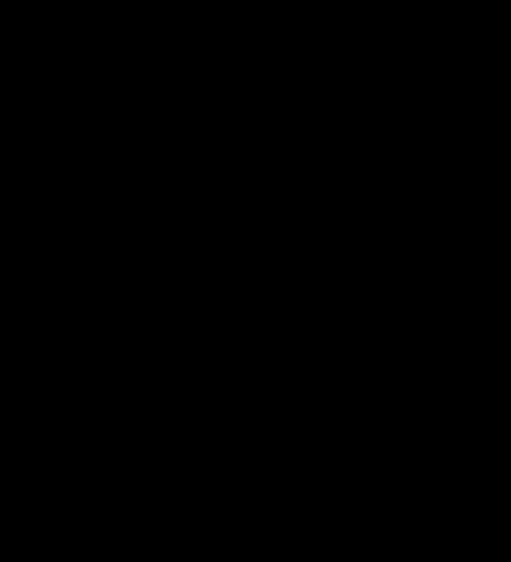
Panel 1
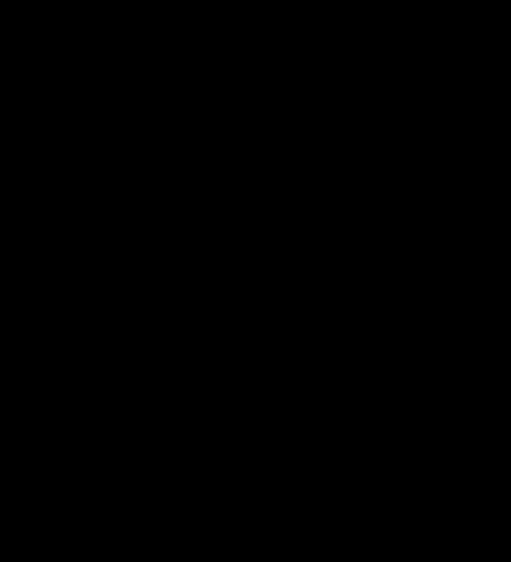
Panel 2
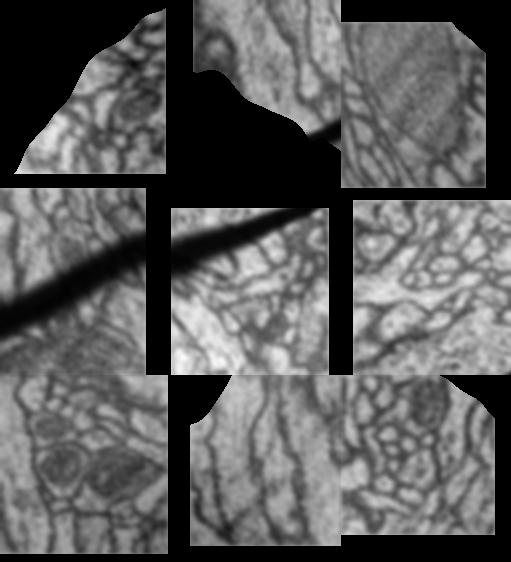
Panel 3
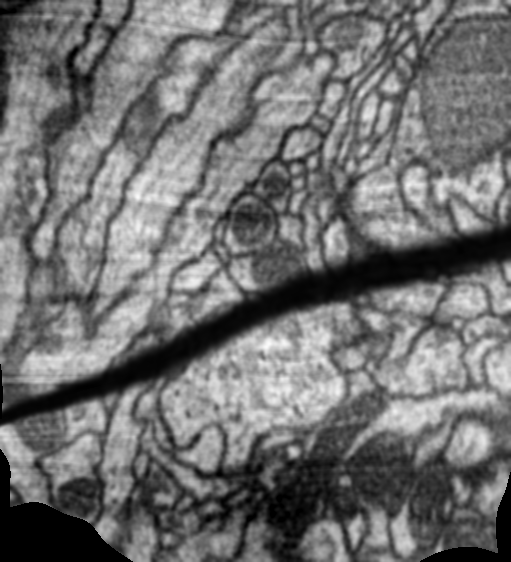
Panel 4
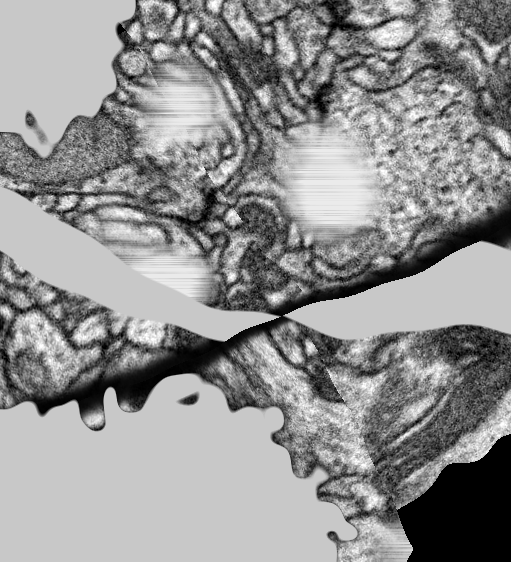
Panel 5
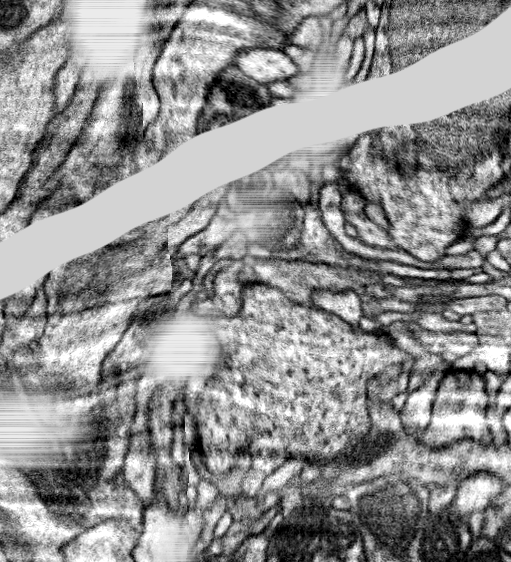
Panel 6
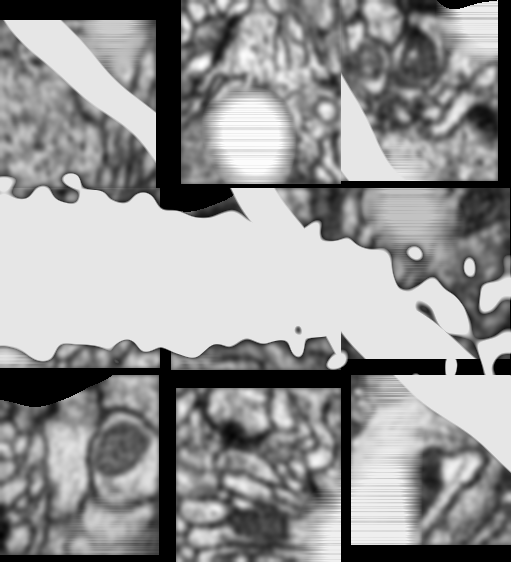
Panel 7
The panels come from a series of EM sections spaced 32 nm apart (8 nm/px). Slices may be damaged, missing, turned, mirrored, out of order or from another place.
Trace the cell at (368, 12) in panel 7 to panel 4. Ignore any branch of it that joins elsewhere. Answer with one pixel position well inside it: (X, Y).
(324, 544)

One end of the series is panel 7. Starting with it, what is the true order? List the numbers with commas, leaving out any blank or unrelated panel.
7, 5, 6, 3, 4

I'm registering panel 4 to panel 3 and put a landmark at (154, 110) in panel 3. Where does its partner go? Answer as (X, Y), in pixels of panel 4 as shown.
(349, 47)

